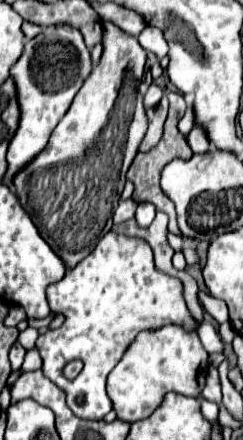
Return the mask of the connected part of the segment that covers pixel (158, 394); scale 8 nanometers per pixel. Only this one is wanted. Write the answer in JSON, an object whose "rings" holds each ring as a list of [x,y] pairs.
{"rings":[[[165,324],[157,330],[139,332],[119,364],[107,376],[107,396],[113,402],[117,420],[131,424],[151,416],[167,392],[177,392],[183,396],[201,394],[207,366],[209,354],[201,346],[197,328],[189,332],[179,324]]]}

